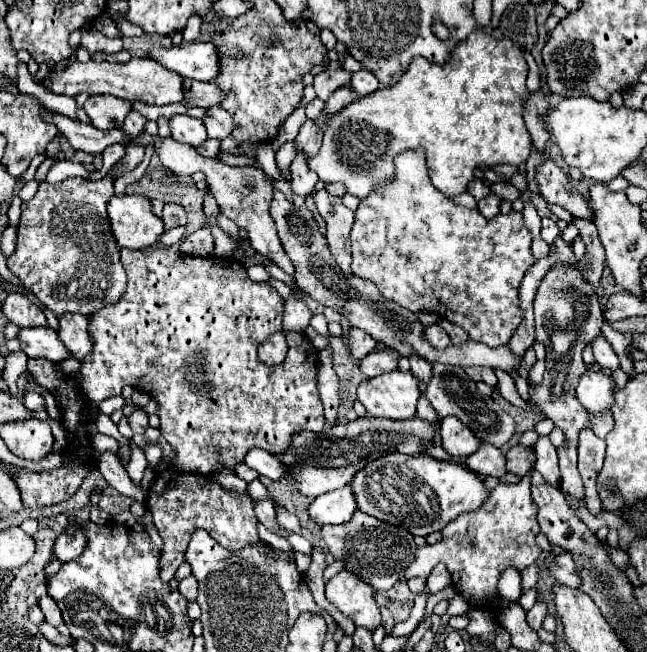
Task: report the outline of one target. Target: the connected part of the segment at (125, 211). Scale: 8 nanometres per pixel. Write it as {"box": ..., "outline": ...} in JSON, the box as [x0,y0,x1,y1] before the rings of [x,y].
{"box":[106,195,164,247],"outline":[[[116,195],[106,205],[110,229],[120,247],[152,247],[164,233],[162,219],[152,213],[152,203],[142,195]]]}

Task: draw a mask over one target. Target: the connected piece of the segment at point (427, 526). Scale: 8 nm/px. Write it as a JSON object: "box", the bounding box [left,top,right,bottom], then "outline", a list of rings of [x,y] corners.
{"box":[350,453,490,537],"outline":[[[392,453],[368,463],[366,469],[356,473],[350,487],[358,499],[360,511],[380,521],[400,525],[412,535],[422,537],[440,531],[460,513],[476,511],[490,495],[482,475],[468,469],[466,465],[438,461],[430,455],[412,457],[402,453]]]}

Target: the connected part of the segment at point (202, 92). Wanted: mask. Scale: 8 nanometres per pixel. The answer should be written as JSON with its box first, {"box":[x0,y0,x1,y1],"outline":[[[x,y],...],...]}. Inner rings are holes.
{"box":[184,79,224,107],"outline":[[[184,79],[184,87],[186,87],[186,105],[190,107],[218,107],[222,103],[222,95],[224,91],[214,83],[202,83],[202,81],[192,81],[192,79]]]}

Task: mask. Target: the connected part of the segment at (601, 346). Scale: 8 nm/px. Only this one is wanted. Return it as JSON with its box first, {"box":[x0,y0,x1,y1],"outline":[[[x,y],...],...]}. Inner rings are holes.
{"box":[592,337,620,371],"outline":[[[596,337],[596,339],[592,341],[592,351],[594,351],[594,359],[596,359],[598,365],[608,367],[610,371],[616,371],[616,369],[620,367],[614,349],[610,347],[610,343],[608,343],[604,337]]]}

